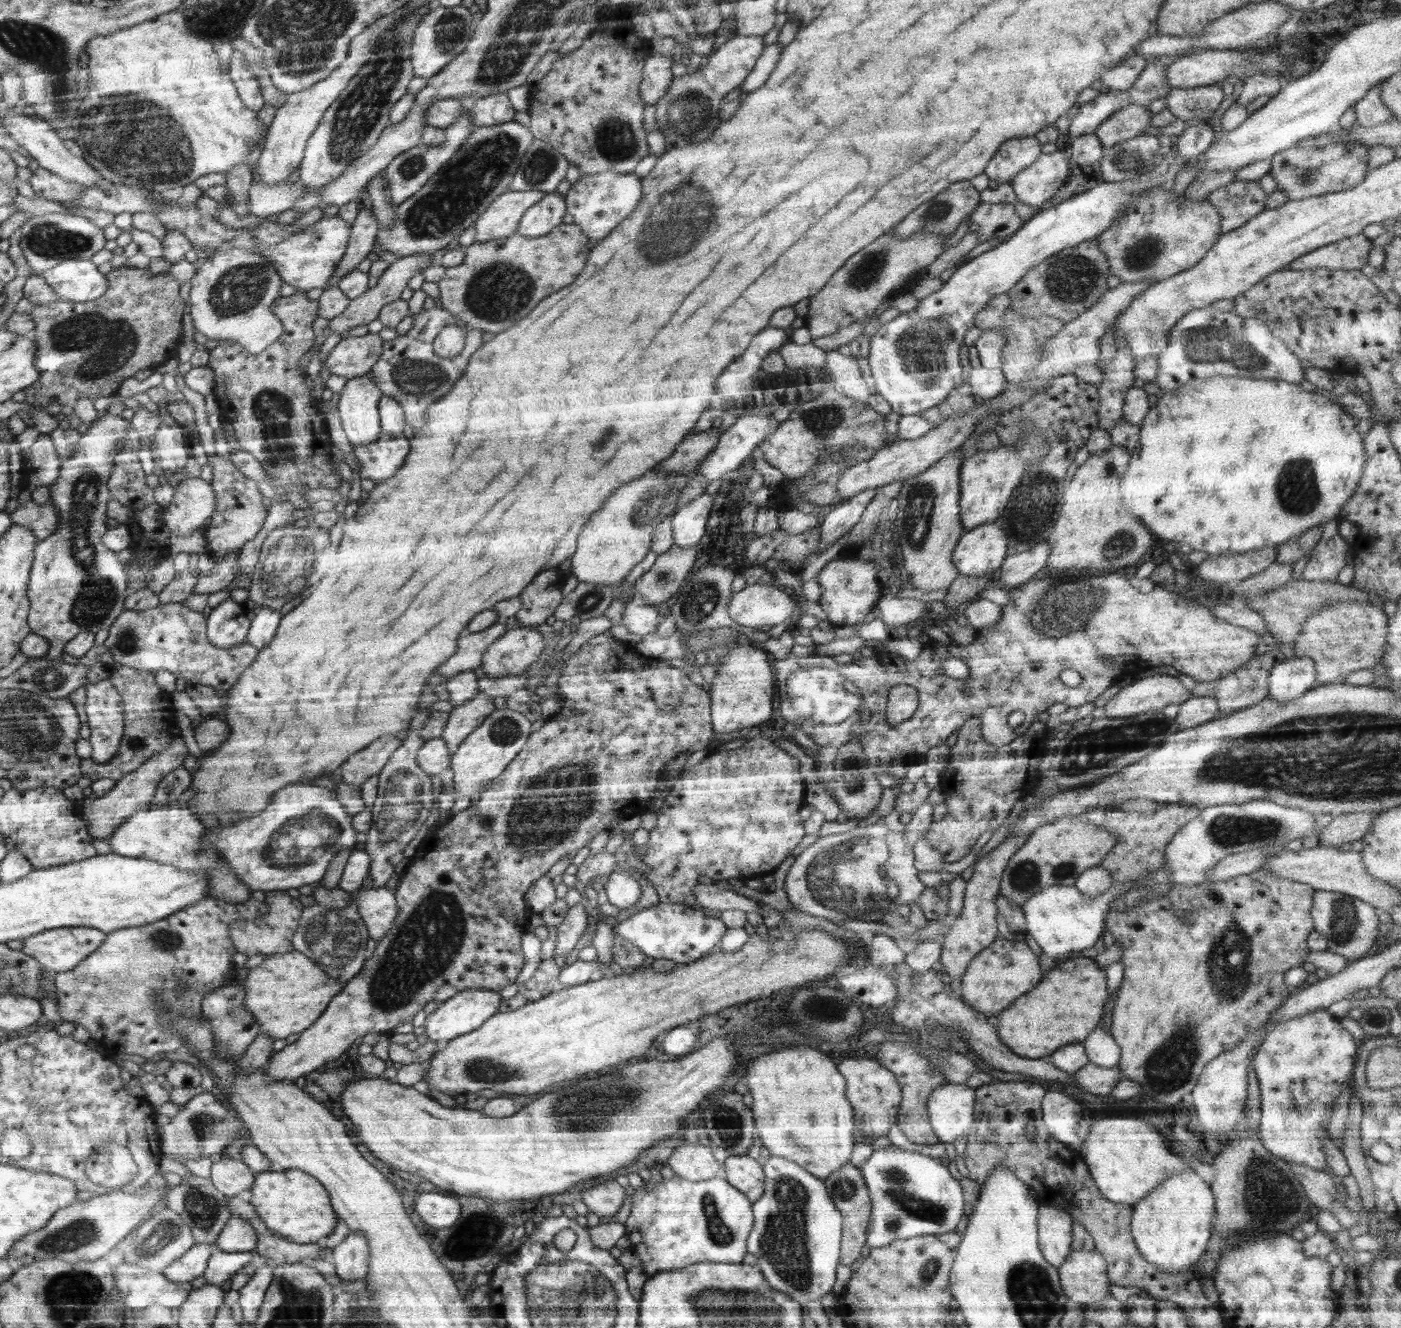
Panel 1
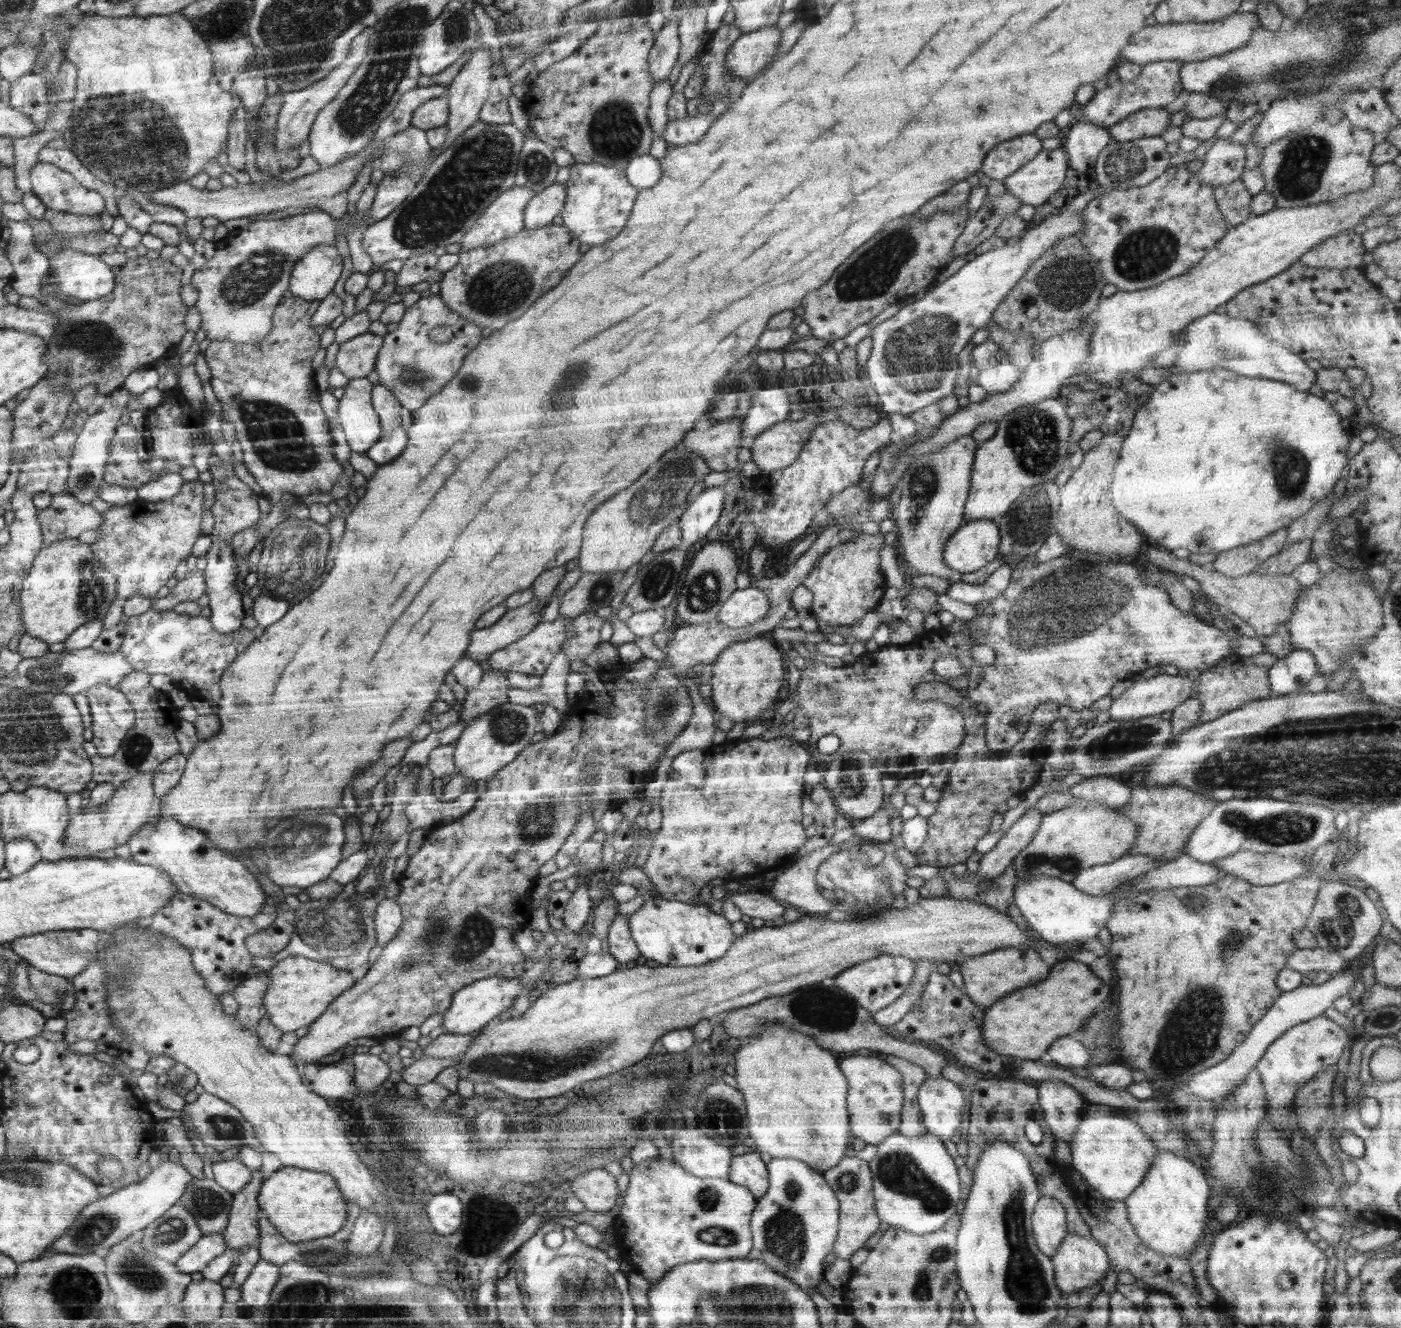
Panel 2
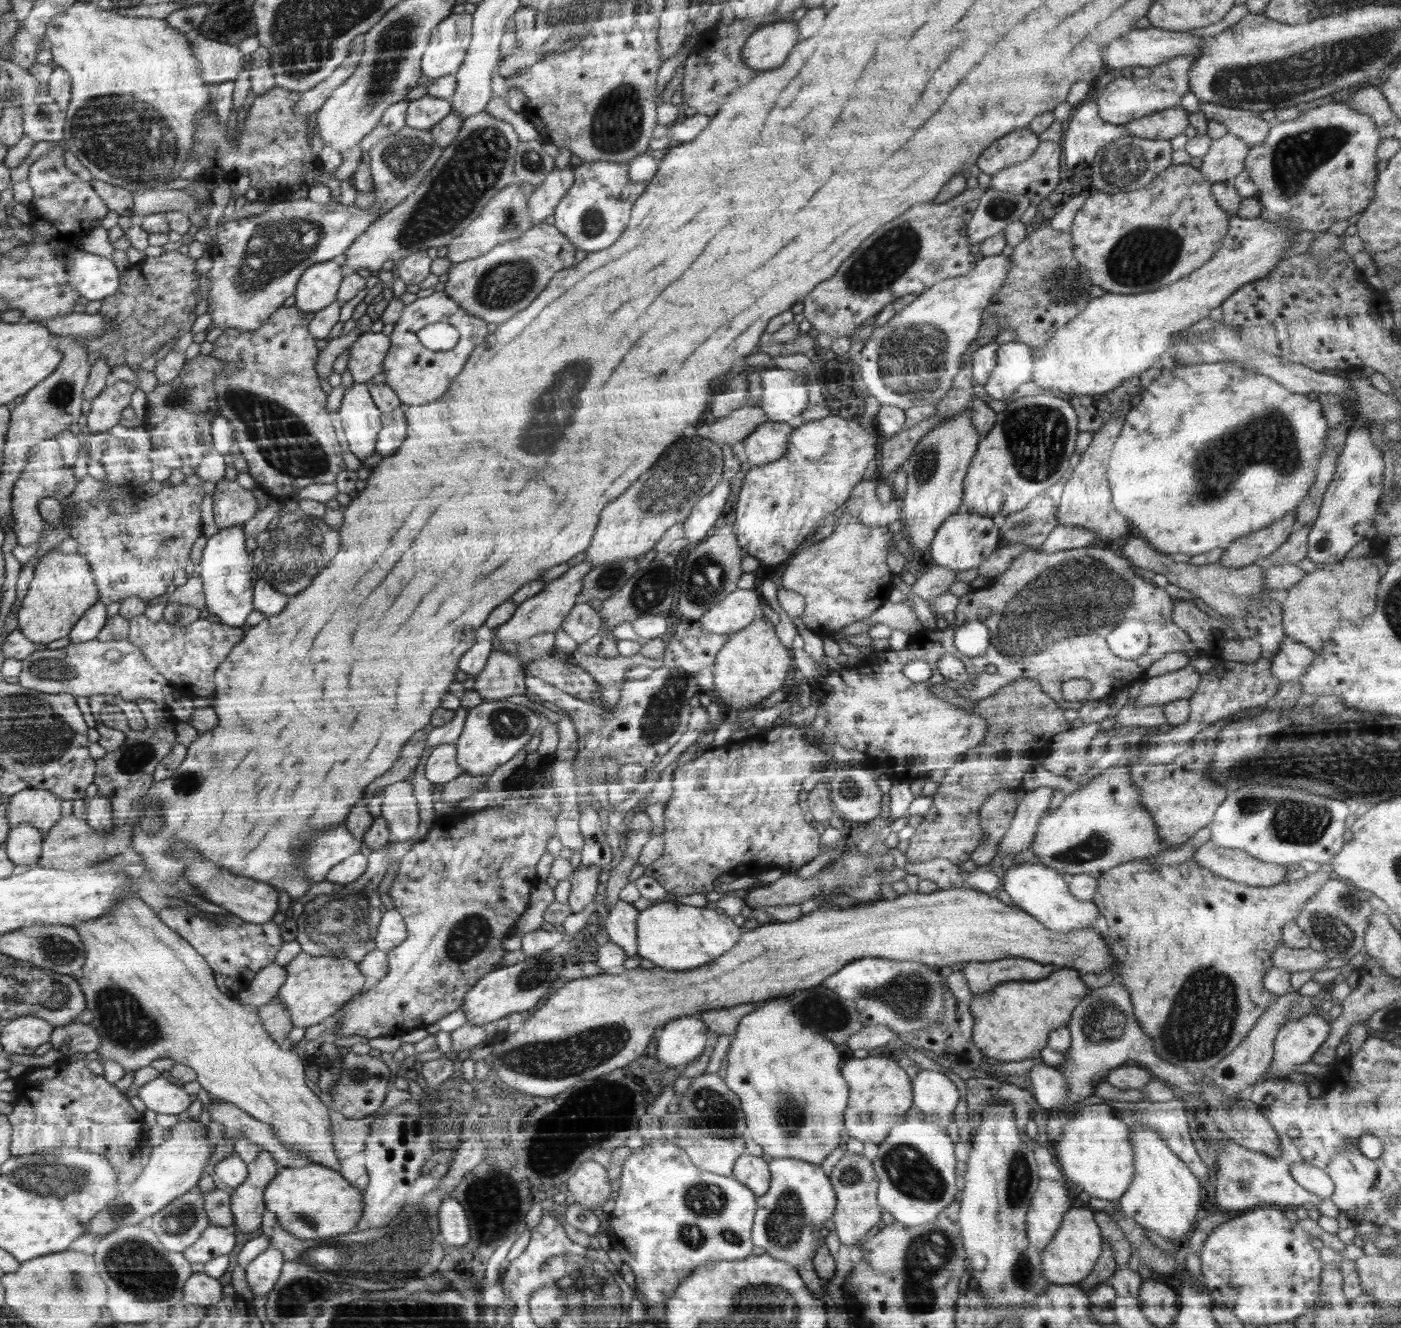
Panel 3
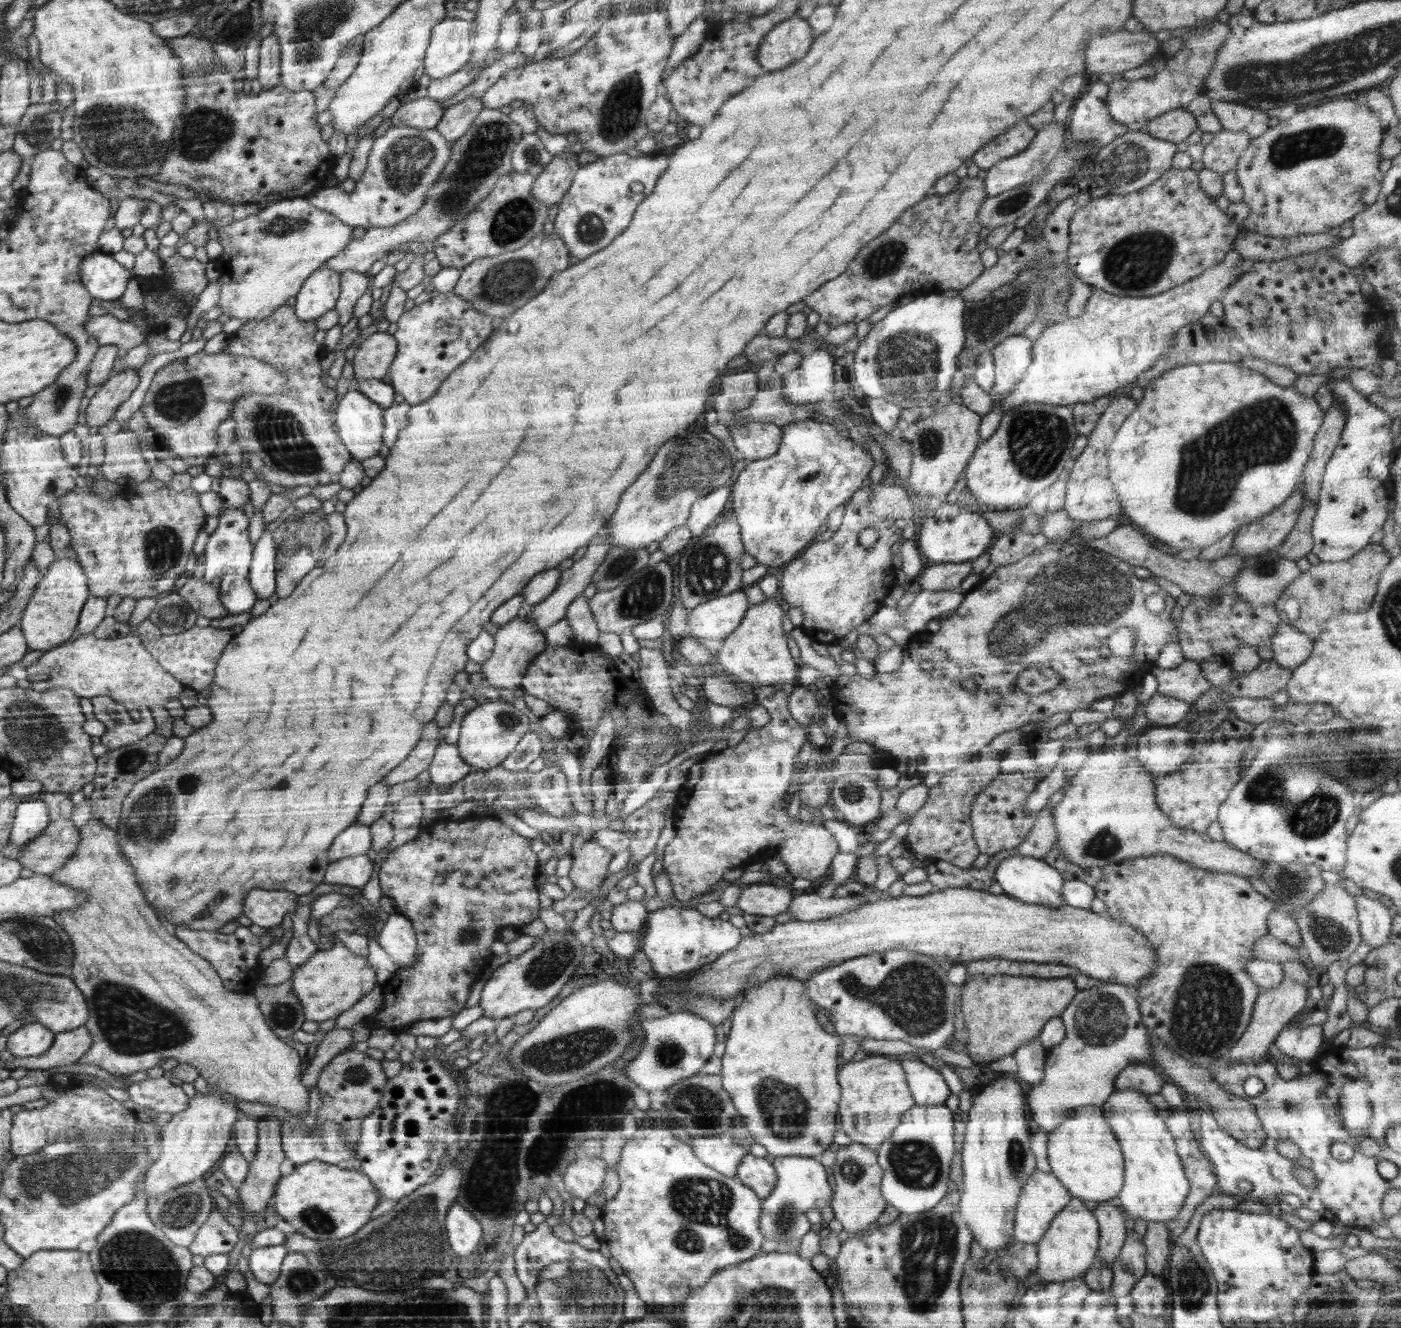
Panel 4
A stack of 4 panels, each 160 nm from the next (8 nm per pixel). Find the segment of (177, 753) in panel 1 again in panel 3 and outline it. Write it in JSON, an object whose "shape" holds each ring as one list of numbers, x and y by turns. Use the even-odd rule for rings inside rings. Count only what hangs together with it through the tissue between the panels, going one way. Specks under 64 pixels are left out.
{"shape":[[73,814,61,815,60,820,43,835,42,854,37,864,42,868,70,871,88,867,124,852,130,846,133,836,134,831,132,831,130,820,123,826,113,826,105,832,96,832,86,819,78,819]]}

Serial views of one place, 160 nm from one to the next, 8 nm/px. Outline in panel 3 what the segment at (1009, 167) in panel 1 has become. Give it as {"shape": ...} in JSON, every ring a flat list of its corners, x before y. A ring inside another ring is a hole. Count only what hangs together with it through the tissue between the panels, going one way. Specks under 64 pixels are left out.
{"shape":[[1027,128,1018,129,988,146,976,165,984,174,997,175,1008,166,1016,166,1028,160,1040,144,1038,135]]}

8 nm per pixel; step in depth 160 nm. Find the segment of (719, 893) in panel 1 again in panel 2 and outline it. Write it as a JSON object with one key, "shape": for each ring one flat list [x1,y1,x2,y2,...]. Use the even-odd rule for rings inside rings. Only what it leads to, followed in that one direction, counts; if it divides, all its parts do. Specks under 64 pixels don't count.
{"shape":[[749,889,745,894,730,894,724,897,734,902,738,908,752,919,761,918,762,920,774,920,777,924,784,923,782,915,786,905,782,902,774,901,772,897,764,896,758,892,758,889]]}

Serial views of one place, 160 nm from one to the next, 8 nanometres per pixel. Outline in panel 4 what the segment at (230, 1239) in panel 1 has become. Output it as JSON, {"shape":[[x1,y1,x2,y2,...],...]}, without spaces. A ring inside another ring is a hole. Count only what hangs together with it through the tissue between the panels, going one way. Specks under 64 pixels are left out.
{"shape":[[266,1116,257,1122,257,1152,254,1161,249,1164,248,1176,238,1189,241,1203,239,1207,243,1214,246,1212,260,1212,266,1208,268,1200,274,1194,274,1188,283,1177,280,1172,280,1164,284,1160,282,1121,276,1120,274,1116]]}

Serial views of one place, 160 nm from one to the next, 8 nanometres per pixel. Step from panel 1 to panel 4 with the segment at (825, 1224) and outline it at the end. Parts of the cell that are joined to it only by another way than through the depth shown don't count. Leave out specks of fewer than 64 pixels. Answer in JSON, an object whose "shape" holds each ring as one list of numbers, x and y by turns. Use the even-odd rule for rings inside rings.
{"shape":[[786,1156,786,1158,775,1158,774,1165,777,1174,777,1183,773,1191,763,1199,761,1213,759,1216,760,1231,765,1237,772,1235,777,1240,777,1250,780,1252,793,1252,784,1239,801,1240,812,1224,806,1218,806,1212,812,1208,824,1208,829,1204,833,1195,833,1185,829,1170,820,1162,819,1158,804,1156]]}

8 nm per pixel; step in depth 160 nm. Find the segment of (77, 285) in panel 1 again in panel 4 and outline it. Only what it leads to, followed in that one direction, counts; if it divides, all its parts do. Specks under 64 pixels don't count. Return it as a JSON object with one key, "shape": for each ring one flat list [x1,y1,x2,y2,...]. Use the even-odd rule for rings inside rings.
{"shape":[[96,252,88,255,79,268,82,284,96,299,116,300,121,298,128,284,128,270,118,264,109,252]]}

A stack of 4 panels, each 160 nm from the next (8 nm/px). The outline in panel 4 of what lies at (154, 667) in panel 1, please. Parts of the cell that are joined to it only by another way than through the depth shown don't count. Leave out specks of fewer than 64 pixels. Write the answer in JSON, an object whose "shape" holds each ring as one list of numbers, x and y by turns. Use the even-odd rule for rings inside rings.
{"shape":[[194,626,176,635,163,635,158,640,142,642,143,648,154,657,175,680,182,682,184,687,206,694,215,683,215,669,219,659,234,638,229,628,216,629,211,626,200,628]]}

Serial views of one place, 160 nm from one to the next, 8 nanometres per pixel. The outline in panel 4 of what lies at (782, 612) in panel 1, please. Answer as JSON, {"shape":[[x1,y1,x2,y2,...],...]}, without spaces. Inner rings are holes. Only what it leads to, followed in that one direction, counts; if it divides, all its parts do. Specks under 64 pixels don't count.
{"shape":[[742,589,703,602,687,614,685,631,702,641,726,639,740,626,750,608]]}

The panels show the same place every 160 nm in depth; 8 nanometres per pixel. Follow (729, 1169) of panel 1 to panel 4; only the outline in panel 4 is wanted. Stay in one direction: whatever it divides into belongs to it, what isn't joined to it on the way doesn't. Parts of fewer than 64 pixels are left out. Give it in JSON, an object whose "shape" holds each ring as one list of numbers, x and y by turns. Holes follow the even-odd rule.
{"shape":[[750,1153,738,1165,736,1177,761,1199,765,1199,777,1183,774,1165,765,1158,756,1158]]}

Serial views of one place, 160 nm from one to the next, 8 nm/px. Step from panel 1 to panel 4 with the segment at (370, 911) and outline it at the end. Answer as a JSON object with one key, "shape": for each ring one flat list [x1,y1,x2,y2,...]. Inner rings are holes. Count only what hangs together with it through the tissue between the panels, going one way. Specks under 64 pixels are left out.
{"shape":[[394,913,389,915,383,929,377,934,378,944,393,958,398,968,410,966,416,960,418,954,418,938,415,936,414,925,404,915]]}

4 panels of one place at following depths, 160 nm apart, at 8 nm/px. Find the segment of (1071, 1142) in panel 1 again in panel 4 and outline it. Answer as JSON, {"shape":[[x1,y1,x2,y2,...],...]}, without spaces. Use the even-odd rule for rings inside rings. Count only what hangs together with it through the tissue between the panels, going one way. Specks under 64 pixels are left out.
{"shape":[[1035,1038,1022,1044,1012,1053,1018,1066,1016,1074,1025,1086,1040,1084,1044,1074,1046,1051,1040,1039]]}

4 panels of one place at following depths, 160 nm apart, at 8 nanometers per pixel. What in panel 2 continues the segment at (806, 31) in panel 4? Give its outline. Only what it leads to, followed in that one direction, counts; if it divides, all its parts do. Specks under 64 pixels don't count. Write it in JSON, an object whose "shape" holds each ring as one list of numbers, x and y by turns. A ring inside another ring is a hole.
{"shape":[[776,26,743,33,727,52,727,71,735,79,755,78,773,60,780,37,781,30]]}

